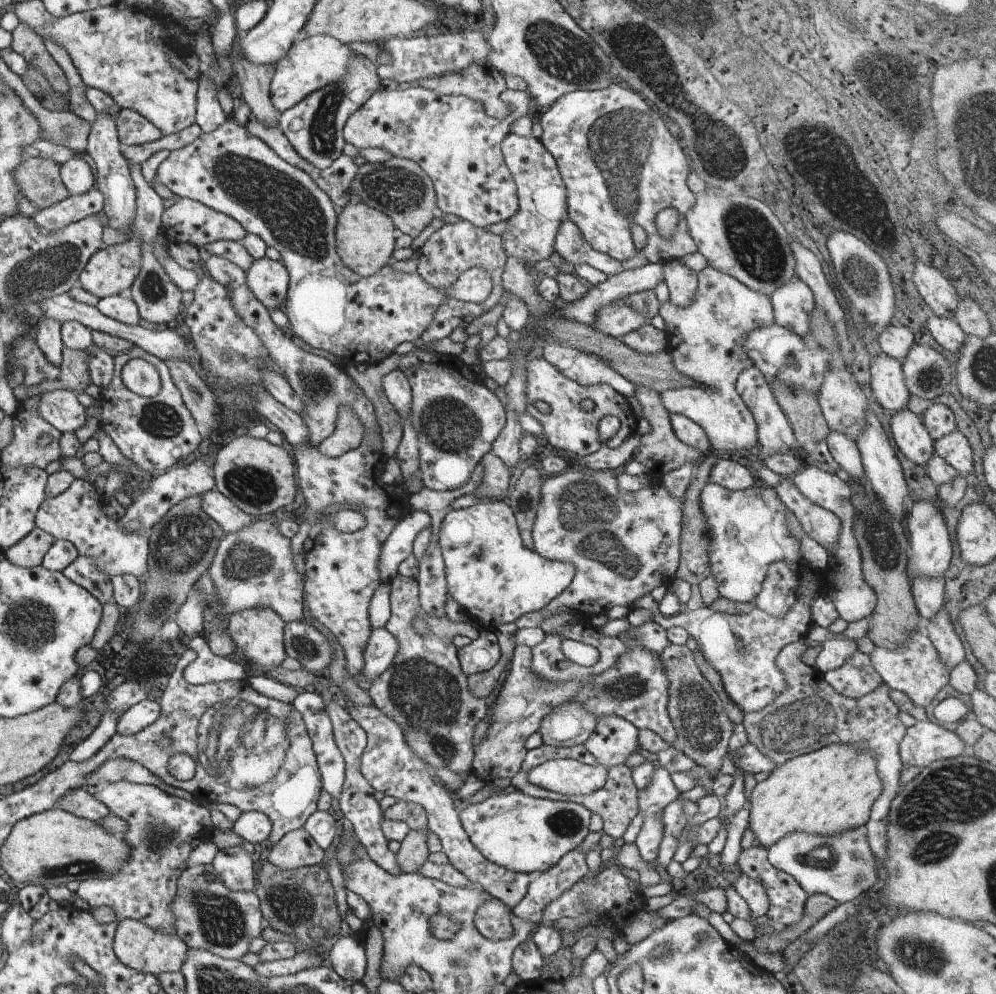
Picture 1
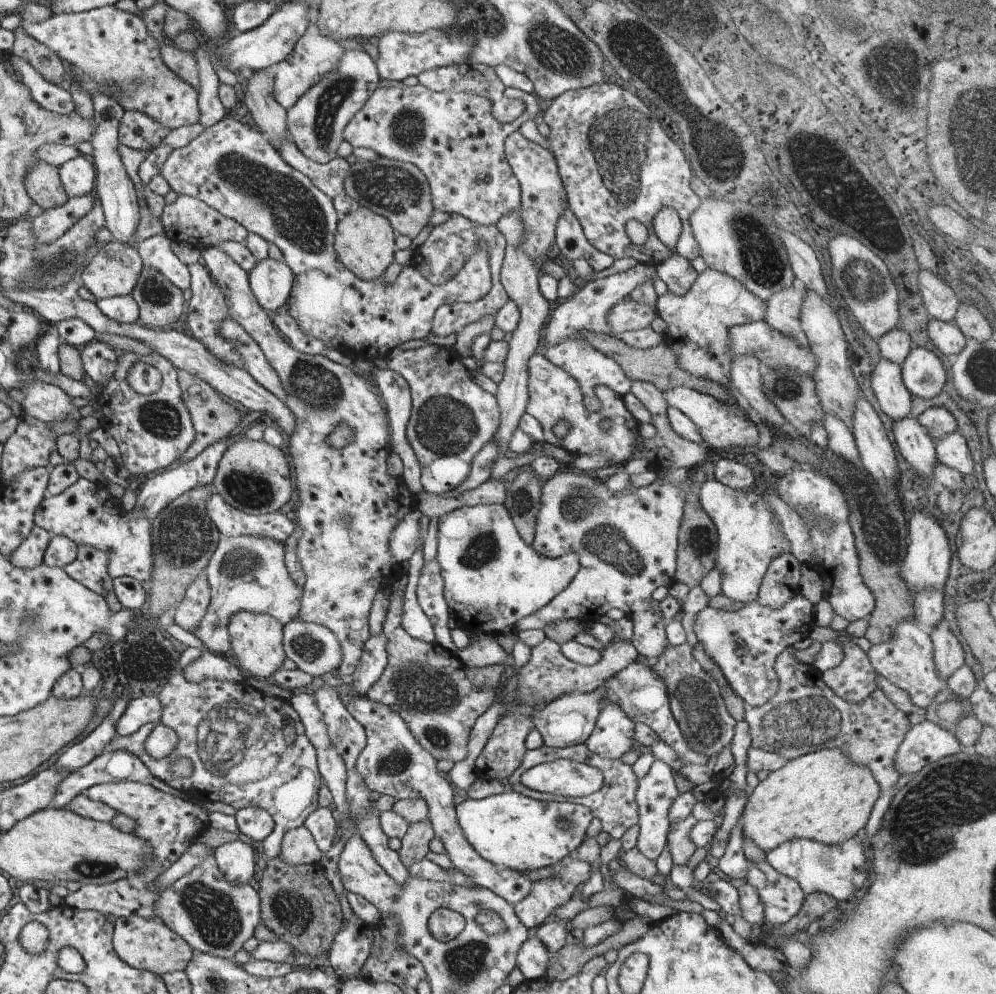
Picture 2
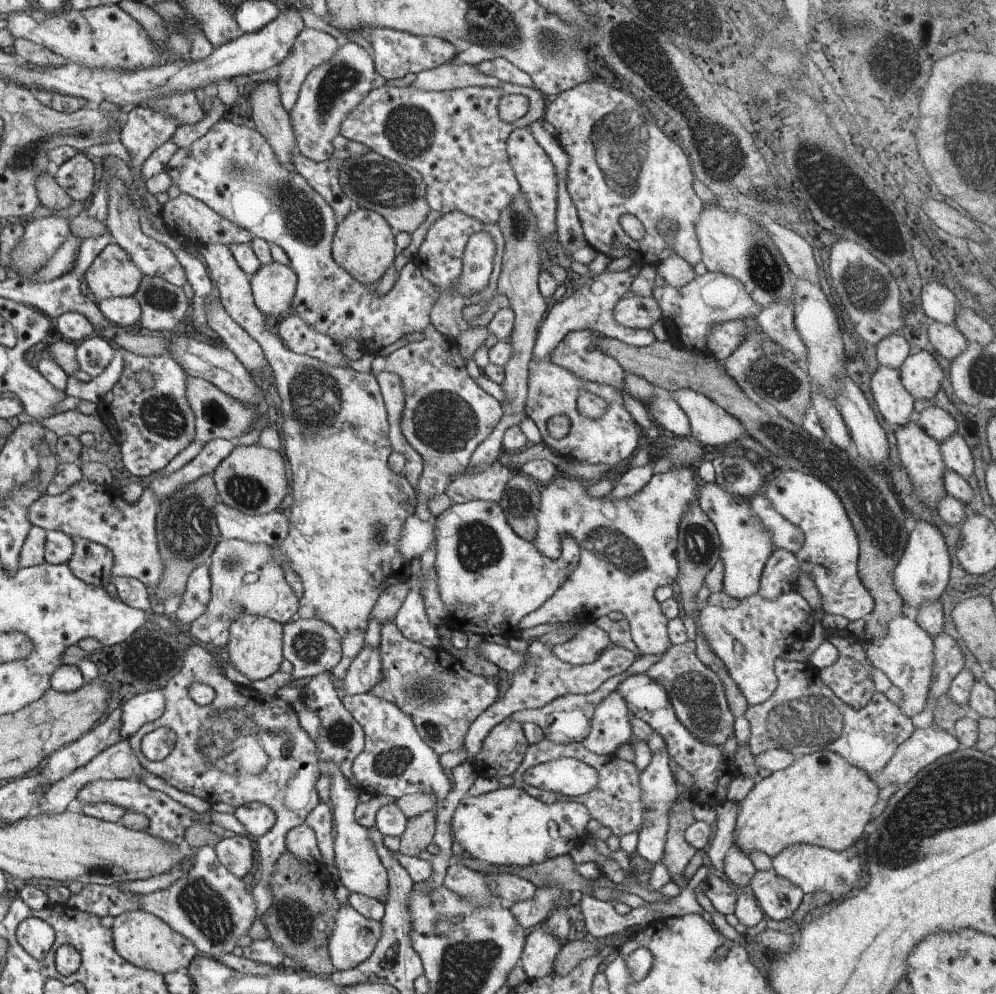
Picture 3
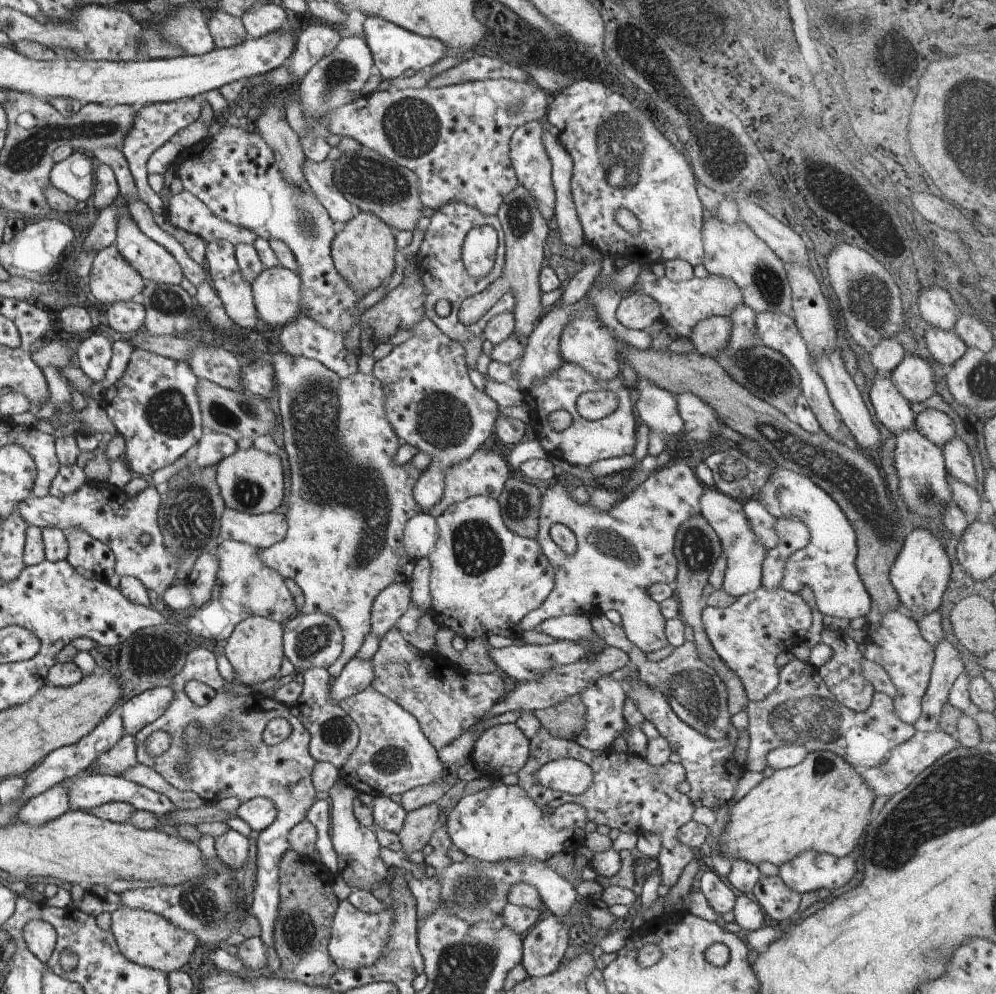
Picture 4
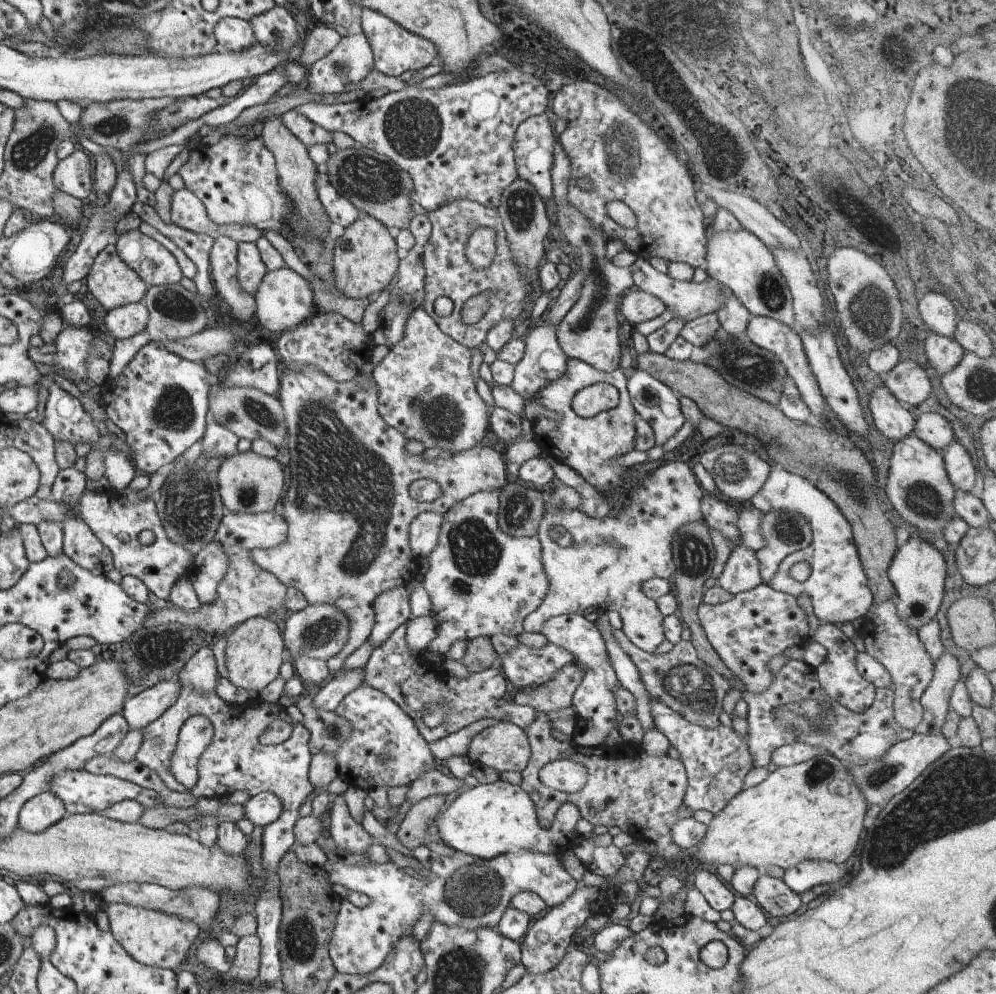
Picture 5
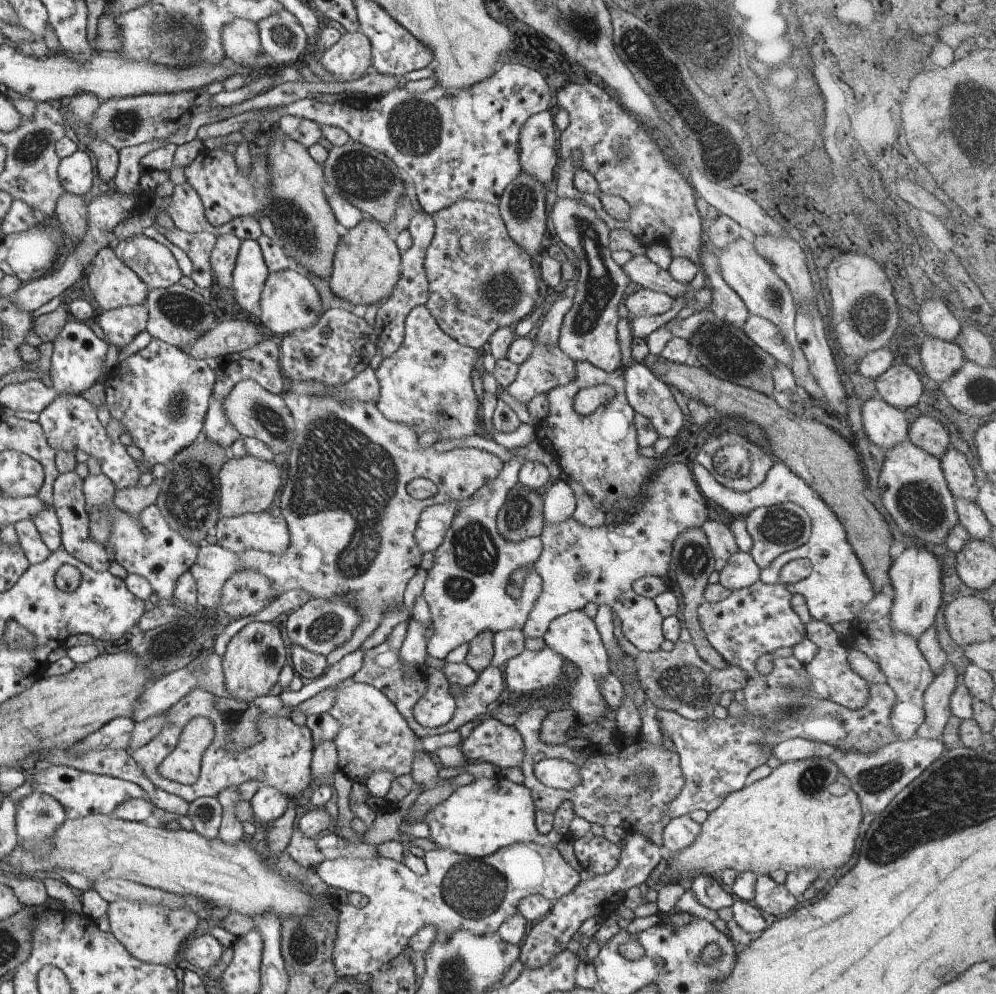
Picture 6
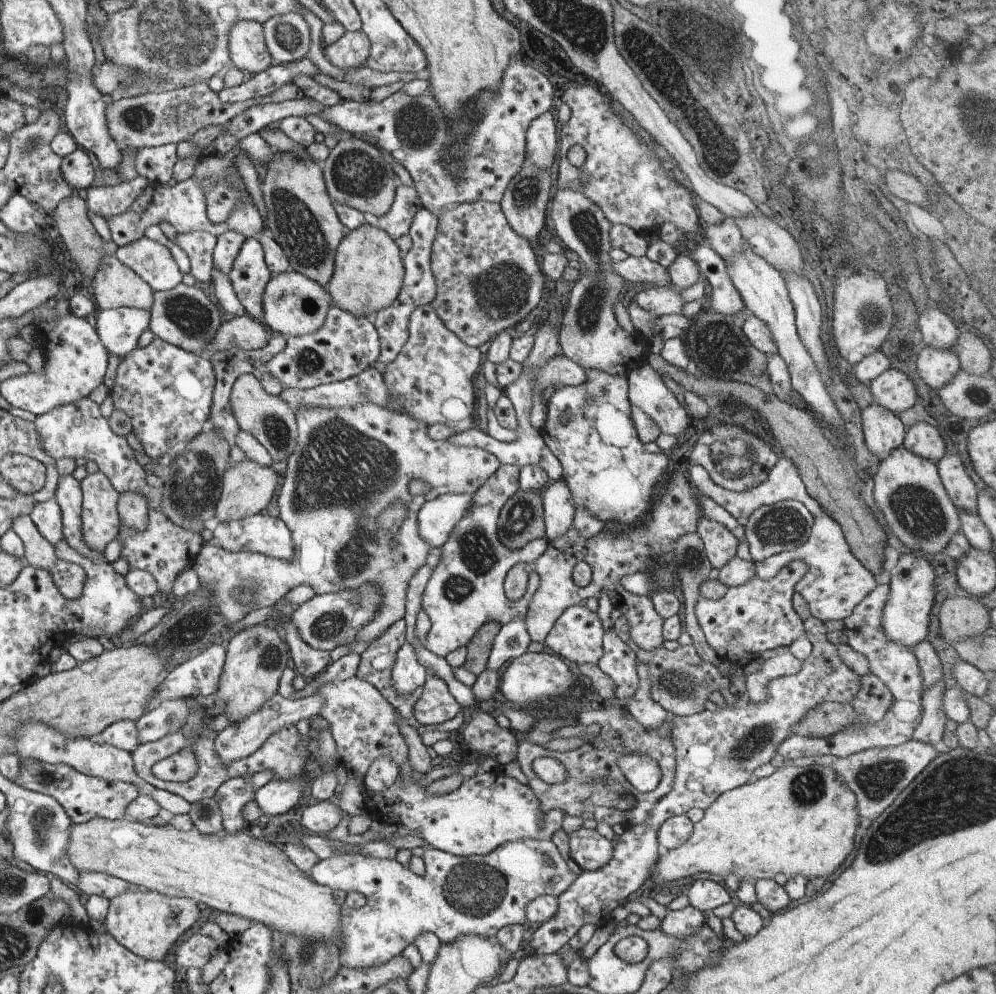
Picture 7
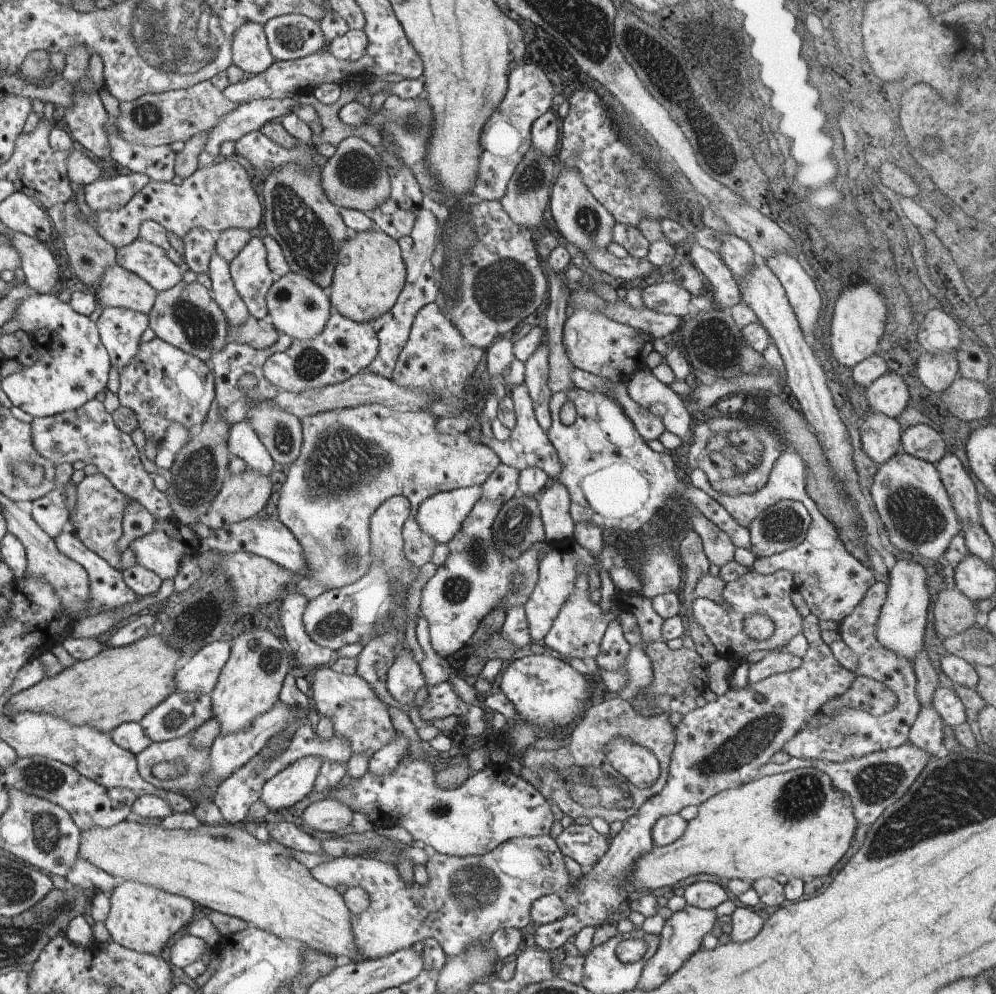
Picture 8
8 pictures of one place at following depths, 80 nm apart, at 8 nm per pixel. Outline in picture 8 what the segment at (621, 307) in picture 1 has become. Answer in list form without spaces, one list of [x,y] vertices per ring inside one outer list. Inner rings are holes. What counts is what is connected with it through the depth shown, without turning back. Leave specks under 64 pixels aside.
[[[668,274],[660,278],[658,283],[641,290],[641,297],[650,310],[683,318],[690,315],[688,304],[691,294]]]

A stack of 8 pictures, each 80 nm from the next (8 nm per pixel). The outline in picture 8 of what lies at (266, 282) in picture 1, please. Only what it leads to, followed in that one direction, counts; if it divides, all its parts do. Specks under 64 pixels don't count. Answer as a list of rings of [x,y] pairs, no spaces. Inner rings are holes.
[[[292,272],[275,280],[269,288],[266,304],[269,307],[267,318],[276,330],[298,340],[313,339],[322,333],[332,310],[331,298],[321,286]]]

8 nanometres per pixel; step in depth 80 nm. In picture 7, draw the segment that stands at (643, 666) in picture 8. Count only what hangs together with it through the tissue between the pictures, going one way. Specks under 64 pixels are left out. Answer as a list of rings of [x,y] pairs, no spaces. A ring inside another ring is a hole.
[[[638,670],[639,687],[635,695],[627,702],[626,708],[631,715],[647,729],[657,730],[668,718],[668,713],[661,705],[657,705],[650,696],[649,671]]]

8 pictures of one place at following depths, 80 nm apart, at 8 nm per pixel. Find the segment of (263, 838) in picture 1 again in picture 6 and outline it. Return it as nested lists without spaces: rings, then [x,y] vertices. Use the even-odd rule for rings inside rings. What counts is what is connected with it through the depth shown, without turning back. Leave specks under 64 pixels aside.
[[[272,786],[260,787],[255,796],[250,800],[252,812],[256,814],[257,823],[267,825],[275,819],[281,817],[287,810],[290,804],[290,796],[286,796],[280,788]]]

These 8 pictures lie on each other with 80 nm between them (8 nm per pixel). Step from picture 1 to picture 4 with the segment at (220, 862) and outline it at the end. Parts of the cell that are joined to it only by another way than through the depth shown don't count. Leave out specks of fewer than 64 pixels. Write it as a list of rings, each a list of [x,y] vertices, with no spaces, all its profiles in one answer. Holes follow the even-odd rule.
[[[229,829],[227,833],[216,838],[216,849],[221,861],[240,876],[242,866],[248,858],[248,852],[250,852],[248,838]]]

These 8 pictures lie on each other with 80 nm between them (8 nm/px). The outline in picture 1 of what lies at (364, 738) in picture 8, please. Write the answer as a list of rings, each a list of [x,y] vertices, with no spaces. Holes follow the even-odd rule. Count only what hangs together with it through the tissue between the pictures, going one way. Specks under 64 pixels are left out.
[[[376,706],[348,708],[350,716],[365,730],[367,745],[361,756],[361,771],[368,782],[385,795],[398,801],[420,805],[427,814],[427,828],[440,838],[441,851],[462,874],[478,884],[490,896],[501,900],[511,909],[522,902],[530,884],[528,873],[519,873],[488,860],[472,844],[459,819],[457,800],[422,759],[419,759],[405,741],[405,734],[397,722],[388,718]]]

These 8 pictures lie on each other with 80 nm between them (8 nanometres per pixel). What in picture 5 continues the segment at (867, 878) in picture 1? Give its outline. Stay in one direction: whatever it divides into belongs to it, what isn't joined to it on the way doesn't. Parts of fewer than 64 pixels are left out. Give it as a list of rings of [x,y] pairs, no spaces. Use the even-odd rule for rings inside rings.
[[[820,859],[803,860],[787,868],[782,880],[786,886],[801,895],[811,888],[842,880],[847,872],[845,866],[845,862],[835,863]]]

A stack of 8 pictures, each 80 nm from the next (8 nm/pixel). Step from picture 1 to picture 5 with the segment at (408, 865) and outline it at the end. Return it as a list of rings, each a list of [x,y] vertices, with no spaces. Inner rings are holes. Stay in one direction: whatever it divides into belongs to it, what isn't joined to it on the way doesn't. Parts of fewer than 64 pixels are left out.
[[[436,794],[428,796],[420,802],[416,802],[412,809],[404,816],[400,828],[396,832],[399,840],[407,849],[412,850],[424,845],[428,828],[432,826],[436,816],[440,813],[440,808],[446,804],[446,795]]]

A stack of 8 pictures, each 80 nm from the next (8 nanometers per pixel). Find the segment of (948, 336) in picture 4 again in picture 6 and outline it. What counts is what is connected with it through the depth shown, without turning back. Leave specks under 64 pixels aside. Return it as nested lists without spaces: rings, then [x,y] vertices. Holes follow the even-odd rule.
[[[930,337],[922,343],[921,359],[928,376],[941,383],[960,370],[965,356],[961,346],[955,341]]]

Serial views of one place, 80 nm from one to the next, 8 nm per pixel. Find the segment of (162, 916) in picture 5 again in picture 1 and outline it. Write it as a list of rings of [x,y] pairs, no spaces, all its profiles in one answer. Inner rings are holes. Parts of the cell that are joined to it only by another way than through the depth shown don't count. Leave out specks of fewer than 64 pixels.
[[[126,919],[118,922],[118,924],[113,951],[122,964],[129,965],[130,968],[139,973],[150,973],[156,976],[181,969],[190,948],[177,934],[165,935],[159,933],[143,922],[134,919]]]

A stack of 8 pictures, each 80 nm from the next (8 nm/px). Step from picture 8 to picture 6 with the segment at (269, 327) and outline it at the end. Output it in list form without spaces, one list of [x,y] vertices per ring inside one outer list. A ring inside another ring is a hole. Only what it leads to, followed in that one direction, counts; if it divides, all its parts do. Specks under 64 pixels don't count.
[[[251,319],[224,321],[184,350],[197,359],[214,360],[222,355],[235,354],[260,344],[265,339],[265,334],[261,332],[257,329],[257,322]]]

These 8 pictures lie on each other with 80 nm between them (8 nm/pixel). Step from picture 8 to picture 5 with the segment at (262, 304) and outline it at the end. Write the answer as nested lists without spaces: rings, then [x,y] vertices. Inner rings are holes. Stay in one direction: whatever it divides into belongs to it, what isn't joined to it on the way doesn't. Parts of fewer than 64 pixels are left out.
[[[238,243],[236,276],[244,292],[255,298],[268,271],[255,243]]]

